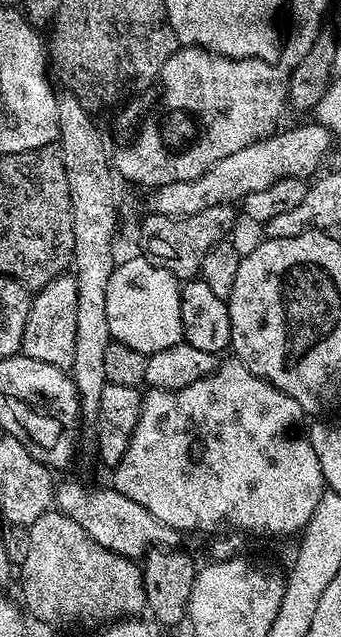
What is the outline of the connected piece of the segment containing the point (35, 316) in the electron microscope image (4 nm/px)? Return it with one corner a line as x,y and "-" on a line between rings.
63,274
50,281
31,297
26,330
22,334
23,355
38,358
38,362
50,362
50,366
71,369
74,362
74,328
78,326
78,290
76,278

